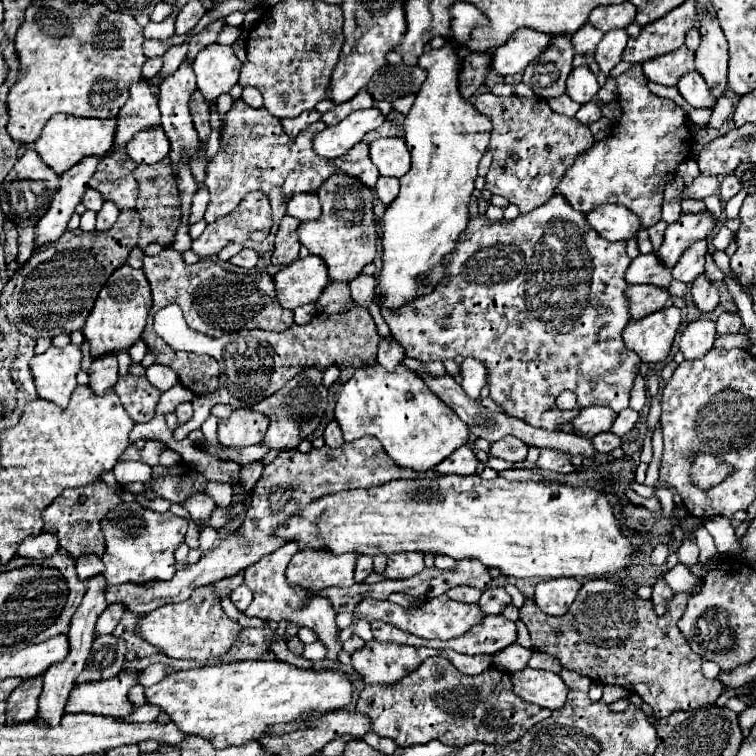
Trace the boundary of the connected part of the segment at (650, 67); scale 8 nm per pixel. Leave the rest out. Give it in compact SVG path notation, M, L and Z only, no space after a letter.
M681 46L677 52L669 52L665 56L657 56L657 60L647 60L643 64L643 72L651 82L665 84L665 86L675 86L677 80L693 70L693 54Z

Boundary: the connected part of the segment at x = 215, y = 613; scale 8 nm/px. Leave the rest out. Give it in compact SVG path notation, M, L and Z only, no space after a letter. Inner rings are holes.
M201 586L191 592L189 600L165 604L151 614L145 614L137 624L137 634L149 644L161 648L171 658L207 662L223 656L233 646L233 642L241 634L241 626L227 618L219 604L219 598L213 594L213 588Z

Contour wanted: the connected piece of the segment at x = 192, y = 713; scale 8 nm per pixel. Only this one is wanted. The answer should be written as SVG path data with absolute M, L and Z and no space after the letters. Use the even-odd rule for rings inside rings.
M243 660L171 672L159 684L145 688L145 696L149 704L155 704L163 712L167 712L185 734L209 738L215 748L225 748L227 744L245 744L247 740L261 738L263 734L303 728L311 716L323 716L349 706L353 700L353 690L355 682L339 670L303 670L281 660Z

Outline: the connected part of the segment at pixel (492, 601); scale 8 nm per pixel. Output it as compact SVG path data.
M487 588L479 600L483 614L501 614L503 608L511 602L511 596L503 588Z

